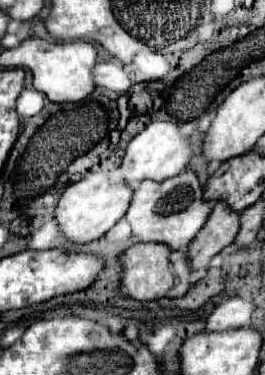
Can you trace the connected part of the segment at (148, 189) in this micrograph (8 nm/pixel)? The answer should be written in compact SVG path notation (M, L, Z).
M182 172L164 182L144 180L132 194L130 208L126 210L126 220L132 226L132 236L140 242L158 242L168 248L186 248L190 240L198 234L212 212L212 202L202 200L202 186L194 172Z

